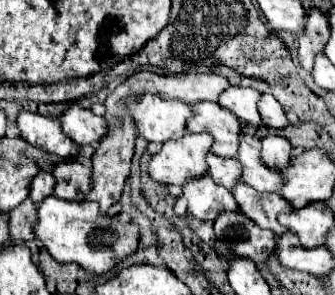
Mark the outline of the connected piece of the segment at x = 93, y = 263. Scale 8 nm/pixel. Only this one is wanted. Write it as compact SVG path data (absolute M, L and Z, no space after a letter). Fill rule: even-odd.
M49 172L37 174L29 182L29 198L35 204L41 202L37 206L33 234L37 236L37 240L41 240L41 244L49 250L49 254L57 262L75 262L83 266L87 272L105 274L115 266L115 262L121 262L123 258L131 256L137 250L139 242L137 224L127 222L123 226L113 218L105 218L95 202L63 202L61 198L49 196L53 192L53 184L55 178Z

